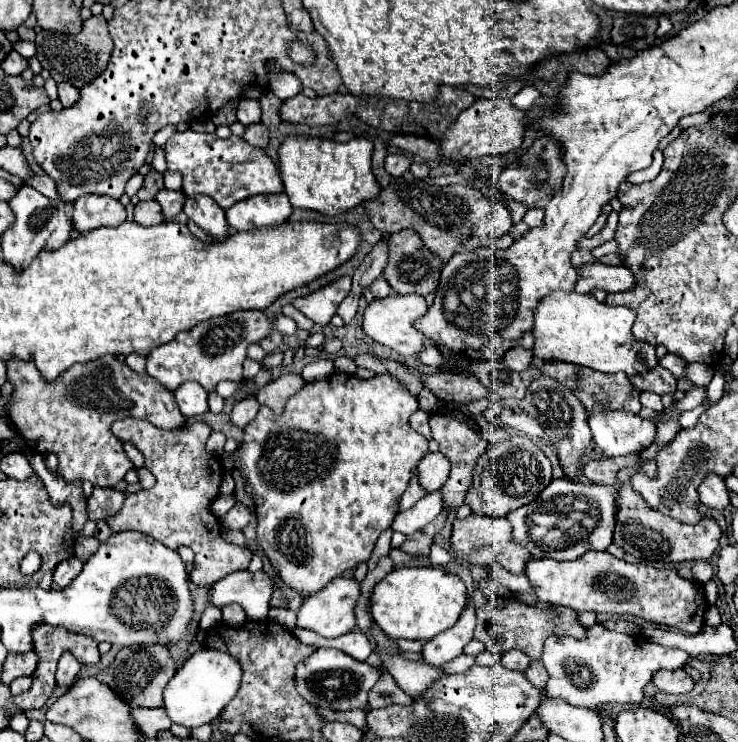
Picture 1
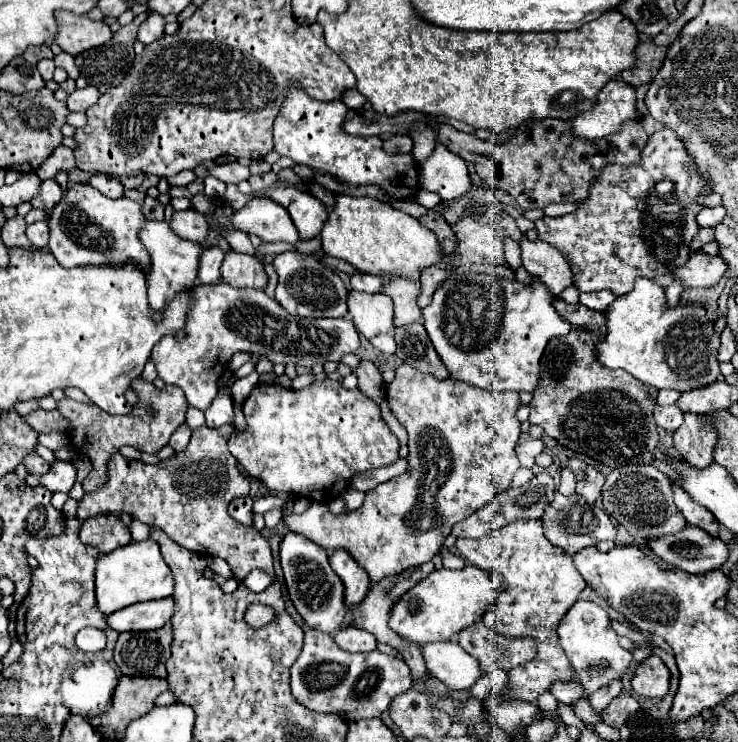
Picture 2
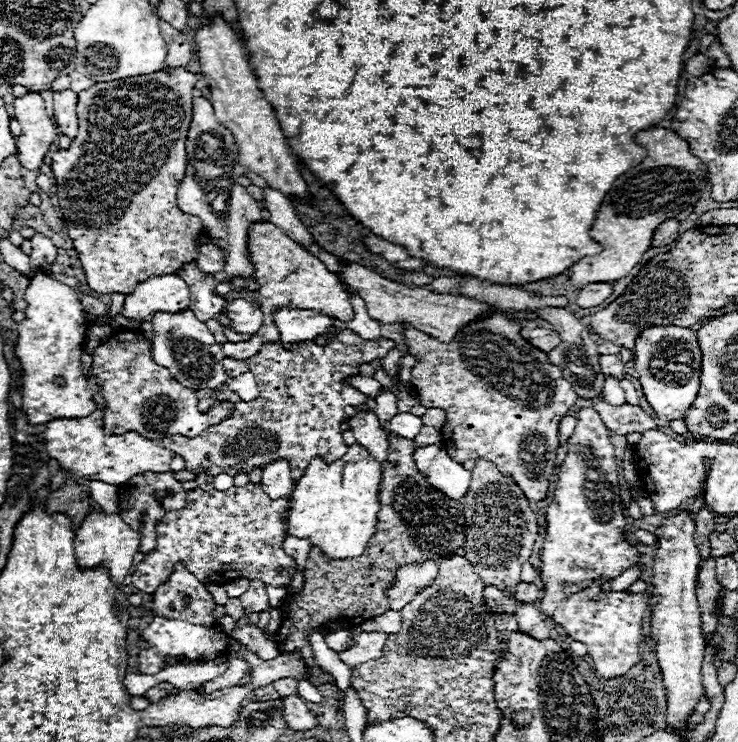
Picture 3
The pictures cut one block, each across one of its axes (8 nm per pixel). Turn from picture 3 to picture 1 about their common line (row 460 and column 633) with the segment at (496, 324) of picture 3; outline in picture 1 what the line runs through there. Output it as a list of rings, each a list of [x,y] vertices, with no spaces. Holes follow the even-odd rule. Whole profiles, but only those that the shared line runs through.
[[[626,456],[620,460],[610,460],[610,458],[590,460],[584,464],[582,474],[594,484],[616,484],[618,470],[622,470],[626,466],[634,466],[638,460],[640,460],[638,456]],[[628,484],[620,486],[620,506],[616,514],[616,532],[614,532],[614,544],[624,548],[624,552],[636,556],[642,562],[650,564],[666,564],[666,562],[684,562],[684,560],[710,560],[710,556],[718,548],[718,540],[722,536],[722,530],[712,518],[706,518],[700,524],[682,524],[678,520],[672,520],[670,516],[664,516],[644,504],[640,500],[640,494],[634,492],[634,488]]]

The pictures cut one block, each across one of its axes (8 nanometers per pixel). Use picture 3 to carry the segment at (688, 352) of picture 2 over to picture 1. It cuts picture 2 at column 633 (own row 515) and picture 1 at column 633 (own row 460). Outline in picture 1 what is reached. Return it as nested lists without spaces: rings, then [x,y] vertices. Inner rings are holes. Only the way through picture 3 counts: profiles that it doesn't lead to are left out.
[[[556,290],[536,308],[532,328],[536,342],[532,350],[540,360],[564,360],[598,372],[610,374],[622,370],[628,376],[638,376],[654,370],[658,366],[658,356],[652,344],[632,336],[634,320],[636,312],[626,306],[602,304],[592,294]]]

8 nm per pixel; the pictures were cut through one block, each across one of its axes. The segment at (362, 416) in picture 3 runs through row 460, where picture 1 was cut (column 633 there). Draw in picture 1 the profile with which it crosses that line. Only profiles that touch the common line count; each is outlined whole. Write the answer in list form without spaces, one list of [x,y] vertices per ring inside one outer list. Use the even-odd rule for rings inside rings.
[[[656,368],[656,372],[648,372],[648,376],[634,376],[630,378],[632,384],[642,392],[642,390],[650,390],[656,392],[660,396],[664,394],[674,394],[676,392],[676,384],[678,380],[674,378],[674,374],[666,368]]]

